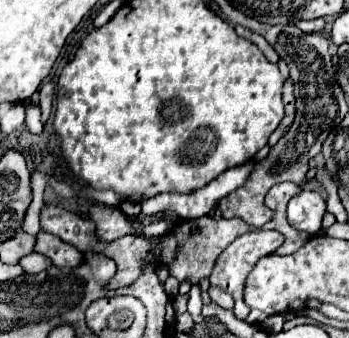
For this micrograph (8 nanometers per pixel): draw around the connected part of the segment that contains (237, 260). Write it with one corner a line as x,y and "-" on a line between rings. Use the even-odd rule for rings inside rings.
254,230
254,232
248,232
240,238
236,238
218,258
216,262
216,270
212,270
210,274
210,286
216,286
224,292
230,292
232,298
236,300
236,306
234,306
234,314
236,318
244,320
248,316
248,306
244,304
244,288
246,288
246,280
252,272
252,268
256,266
256,262
262,258
262,256
268,256
272,254
276,248
280,248
284,244
284,236
278,232
278,230

